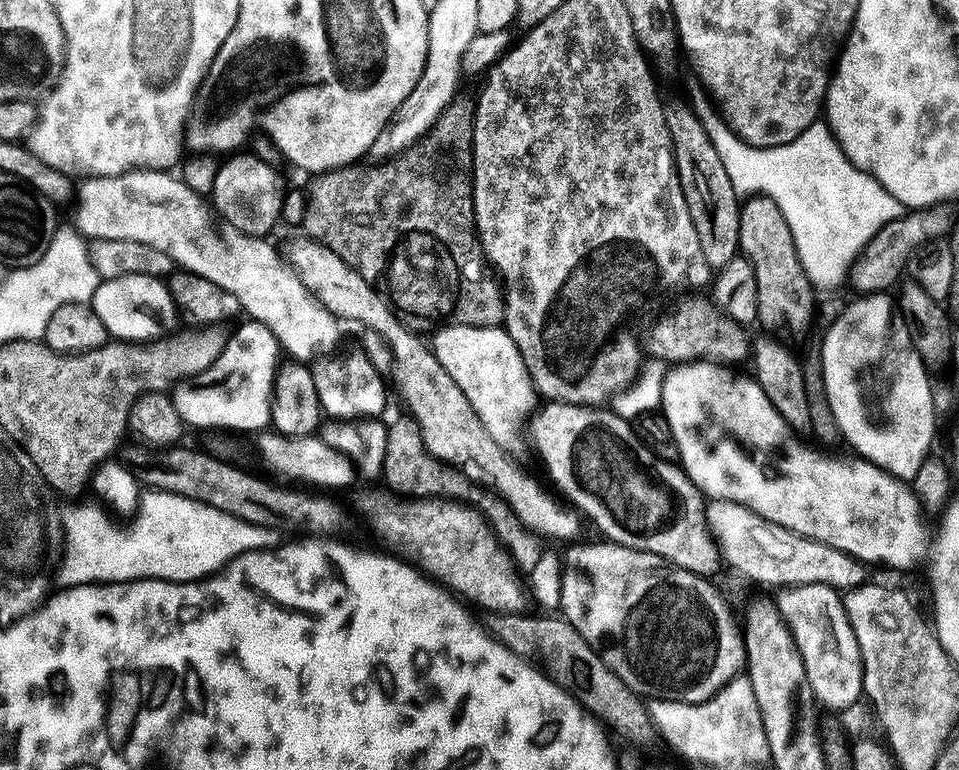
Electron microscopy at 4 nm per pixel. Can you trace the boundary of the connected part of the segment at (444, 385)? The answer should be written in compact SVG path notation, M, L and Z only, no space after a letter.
M300 234L300 237L289 246L286 260L298 279L301 280L302 286L322 304L330 315L341 321L343 319L353 320L354 323L361 324L364 330L378 333L381 340L387 344L388 349L392 352L391 377L394 378L396 388L400 391L405 406L408 407L405 408L407 415L411 416L416 425L419 426L420 437L432 456L446 461L448 464L453 464L460 471L465 472L476 484L491 488L493 492L503 497L518 514L518 518L538 536L542 538L553 536L556 540L568 540L567 542L577 539L576 531L579 530L580 526L575 518L566 509L555 504L526 473L515 465L517 463L508 453L500 449L498 442L494 442L494 438L490 438L490 434L486 430L486 426L482 426L474 406L470 406L470 402L466 398L466 394L462 394L458 382L454 382L454 378L450 378L450 374L446 374L442 362L438 362L436 353L426 343L425 337L406 327L388 309L388 305L384 303L384 299L380 297L373 285L368 284L365 278L356 273L346 262L342 262L342 258L338 258L338 254L334 254L334 250L322 246L307 234Z

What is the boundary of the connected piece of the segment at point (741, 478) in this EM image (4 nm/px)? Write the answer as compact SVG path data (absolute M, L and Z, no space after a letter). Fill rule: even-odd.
M701 358L690 360L685 363L677 363L675 366L669 367L663 374L662 383L660 385L660 404L664 417L668 420L670 430L676 439L676 445L680 451L679 463L682 465L688 477L696 483L697 488L708 498L720 498L725 500L733 500L735 503L744 504L751 511L764 517L772 524L780 527L788 528L791 532L796 532L806 539L816 540L824 543L826 546L833 547L834 550L842 551L848 556L861 561L872 564L889 564L892 568L912 568L920 559L927 557L930 552L930 532L924 529L924 524L920 521L920 512L922 513L922 505L916 499L916 493L905 481L898 480L896 477L884 472L877 464L872 464L869 460L863 458L852 458L849 464L842 460L830 460L823 456L823 451L811 452L804 444L799 444L797 433L791 431L785 422L781 409L775 408L770 402L770 398L766 398L766 394L762 390L762 386L751 375L739 376L735 372L736 368L729 366L727 363L717 362L712 358ZM720 440L724 440L724 444L728 447L729 456L725 458L724 464L720 461Z

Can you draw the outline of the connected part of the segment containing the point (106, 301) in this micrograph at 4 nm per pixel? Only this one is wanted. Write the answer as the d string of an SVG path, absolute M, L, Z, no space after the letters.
M126 274L122 278L101 280L90 307L102 318L102 326L106 326L109 337L117 340L158 340L177 327L176 304L168 293L167 283L159 276Z

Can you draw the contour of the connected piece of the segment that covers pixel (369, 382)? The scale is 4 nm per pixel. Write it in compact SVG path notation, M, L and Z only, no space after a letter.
M357 350L357 352L348 352L345 356L326 356L330 354L321 355L319 358L313 359L311 361L310 367L312 369L312 377L314 378L314 390L318 390L318 398L320 399L320 407L325 413L328 412L332 416L337 416L340 420L348 420L344 422L352 422L355 416L376 416L384 408L384 380L385 377L381 373L376 371L376 367L370 362L367 352L363 350Z

